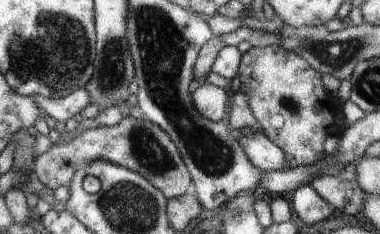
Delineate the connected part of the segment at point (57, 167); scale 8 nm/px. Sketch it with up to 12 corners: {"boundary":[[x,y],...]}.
{"boundary":[[130,115],[74,132],[36,157],[33,176],[69,188],[101,159],[140,172],[168,199],[194,195],[168,132]]}

